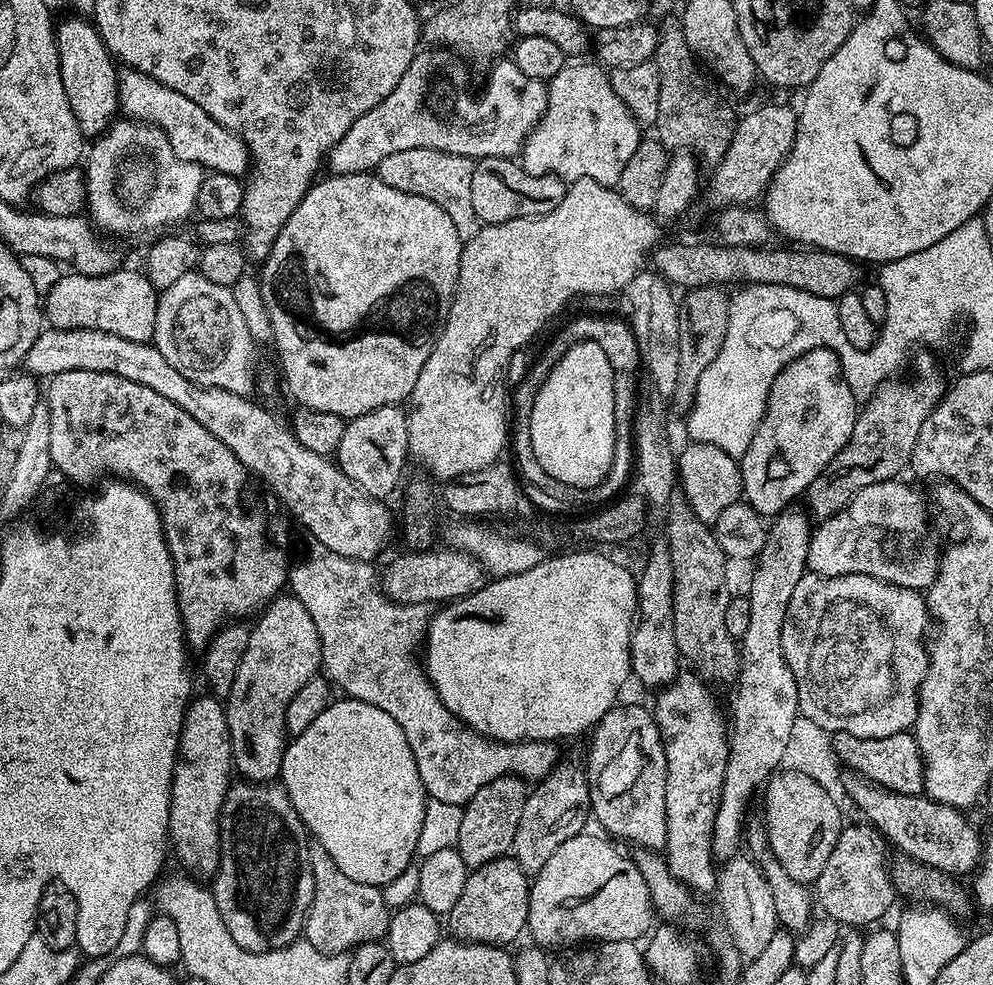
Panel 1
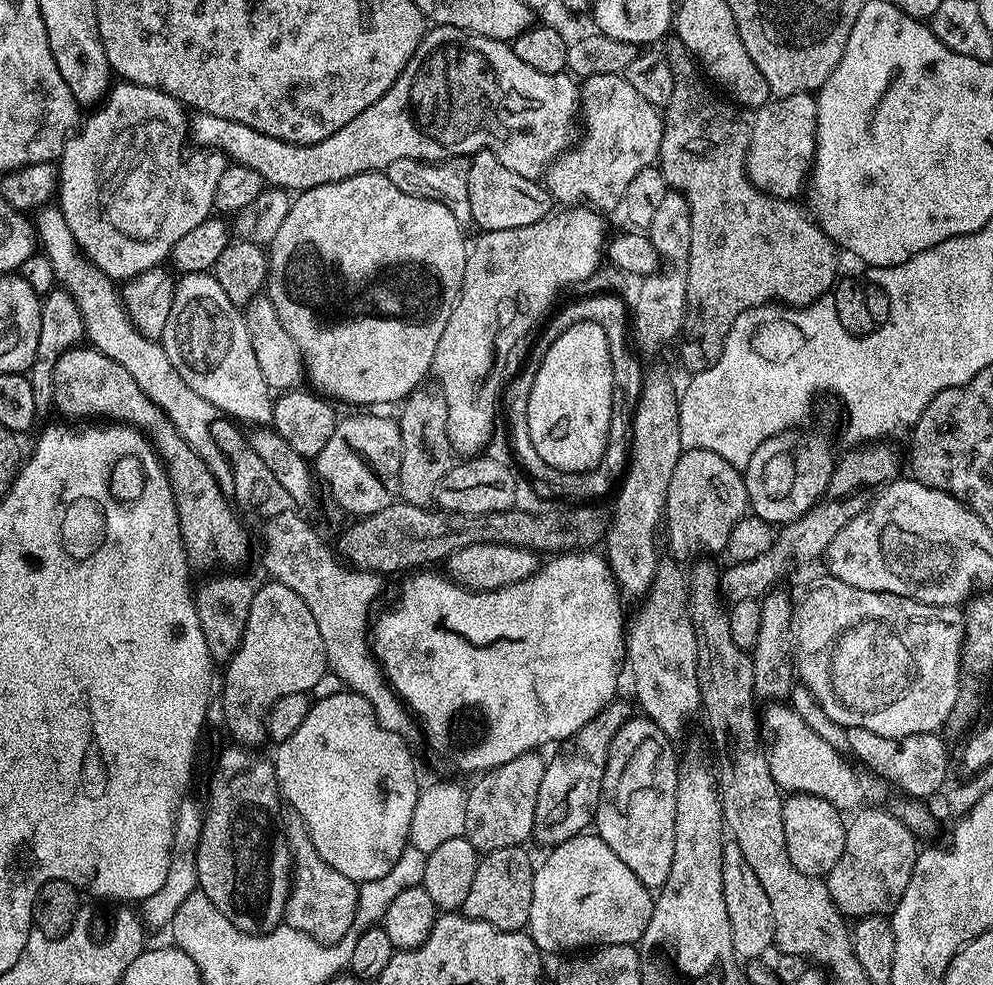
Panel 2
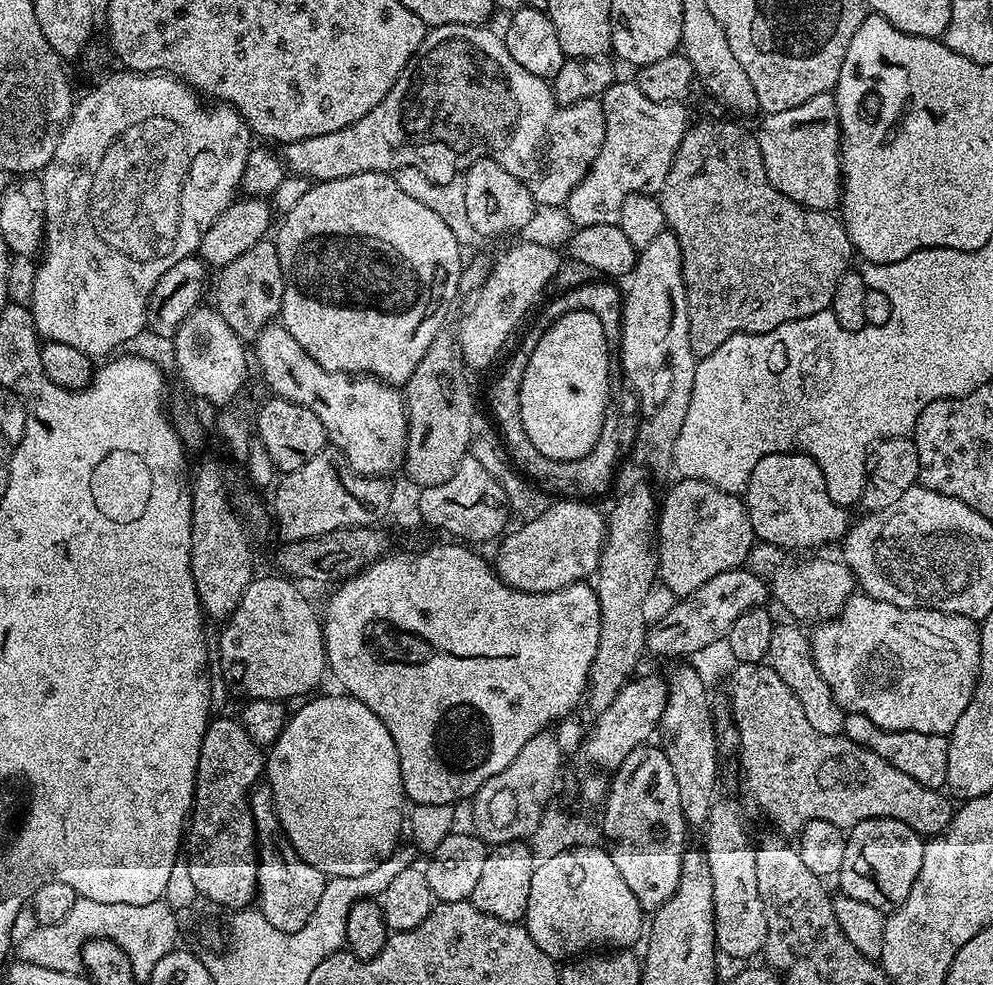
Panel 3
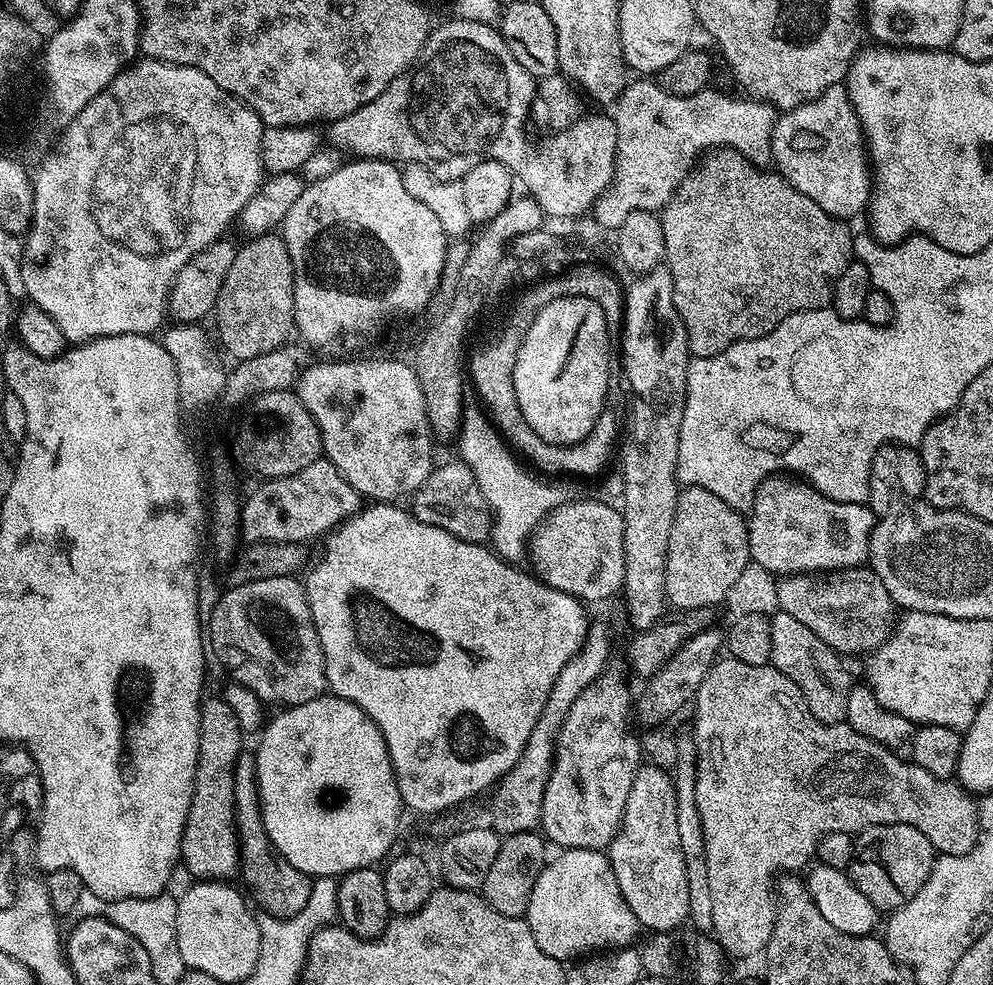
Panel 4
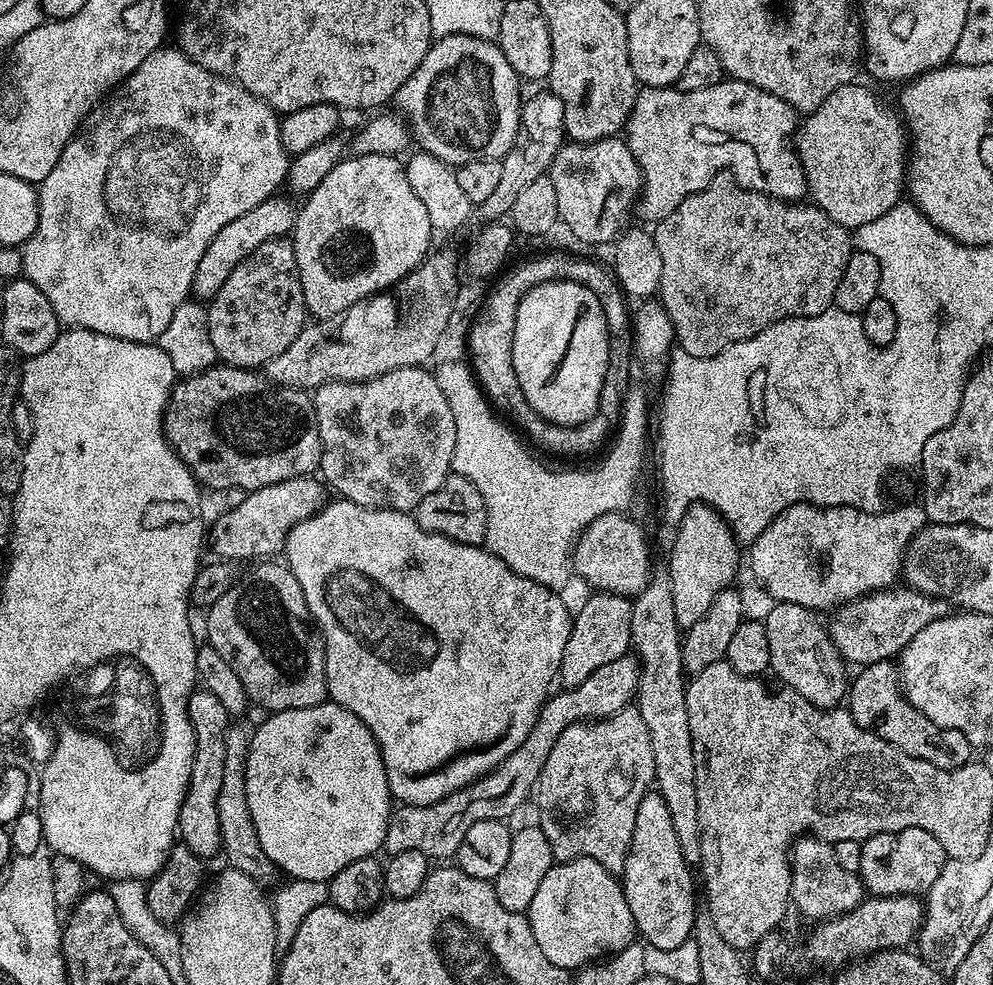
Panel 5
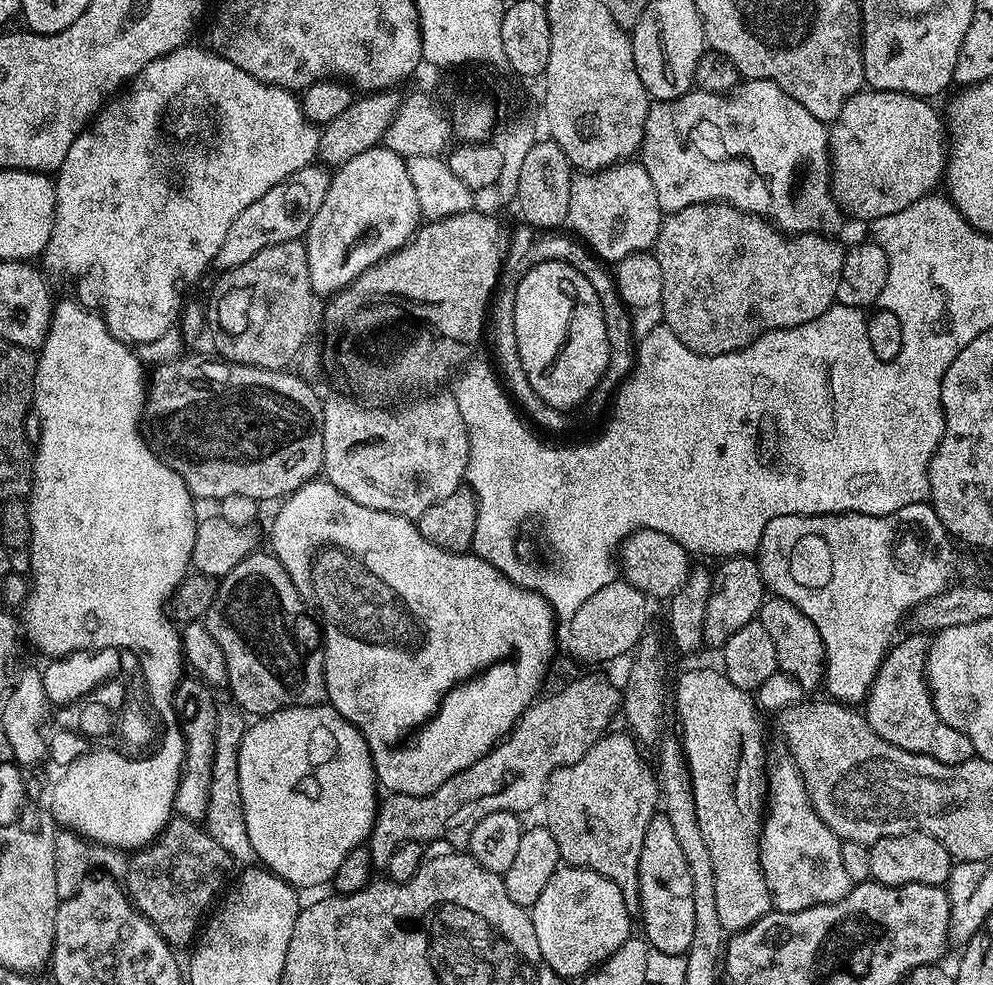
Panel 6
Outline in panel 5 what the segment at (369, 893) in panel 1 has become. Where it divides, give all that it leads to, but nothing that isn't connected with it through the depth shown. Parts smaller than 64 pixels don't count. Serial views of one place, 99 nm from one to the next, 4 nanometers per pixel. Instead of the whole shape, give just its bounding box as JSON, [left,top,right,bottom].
[218,727,278,886]

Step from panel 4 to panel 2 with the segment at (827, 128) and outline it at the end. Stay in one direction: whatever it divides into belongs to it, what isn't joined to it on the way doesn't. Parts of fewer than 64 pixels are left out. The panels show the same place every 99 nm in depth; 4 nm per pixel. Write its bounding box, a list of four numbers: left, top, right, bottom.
[746,92,816,200]

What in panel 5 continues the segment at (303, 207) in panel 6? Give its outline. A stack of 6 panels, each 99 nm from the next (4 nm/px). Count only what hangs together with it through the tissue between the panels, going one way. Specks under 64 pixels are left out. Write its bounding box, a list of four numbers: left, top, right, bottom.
[192,194,297,301]

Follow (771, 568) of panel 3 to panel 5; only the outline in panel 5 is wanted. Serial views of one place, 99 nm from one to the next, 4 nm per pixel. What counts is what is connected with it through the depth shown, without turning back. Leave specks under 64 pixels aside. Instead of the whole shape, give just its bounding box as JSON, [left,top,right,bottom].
[826,590,950,666]

